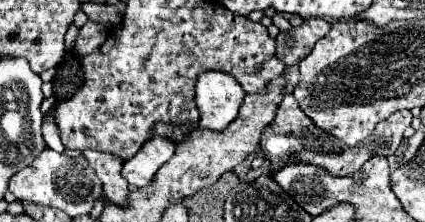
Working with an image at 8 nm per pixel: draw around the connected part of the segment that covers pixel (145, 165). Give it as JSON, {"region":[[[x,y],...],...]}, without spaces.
{"region":[[[153,137],[143,147],[123,163],[123,177],[133,187],[145,187],[151,183],[155,173],[165,165],[175,153],[175,143],[163,137]]]}

